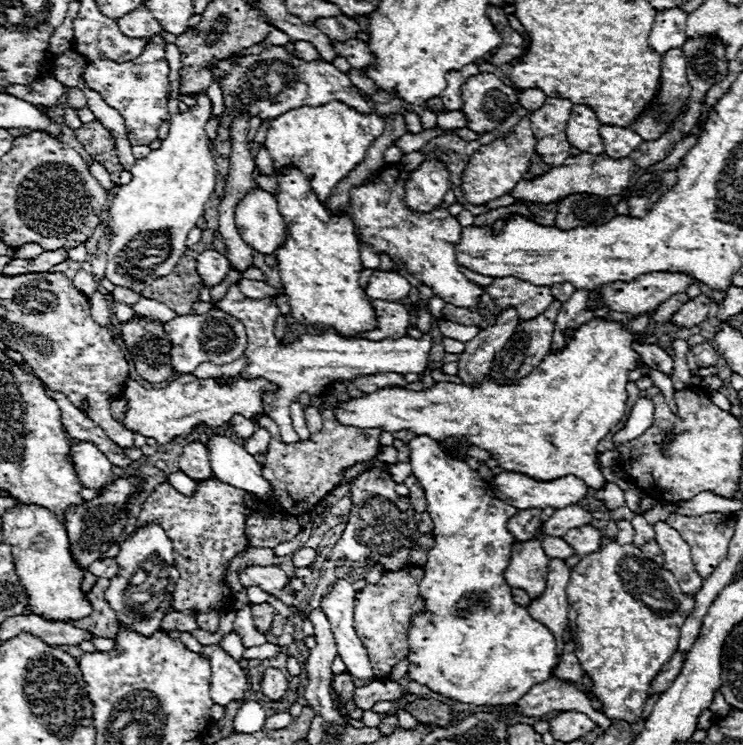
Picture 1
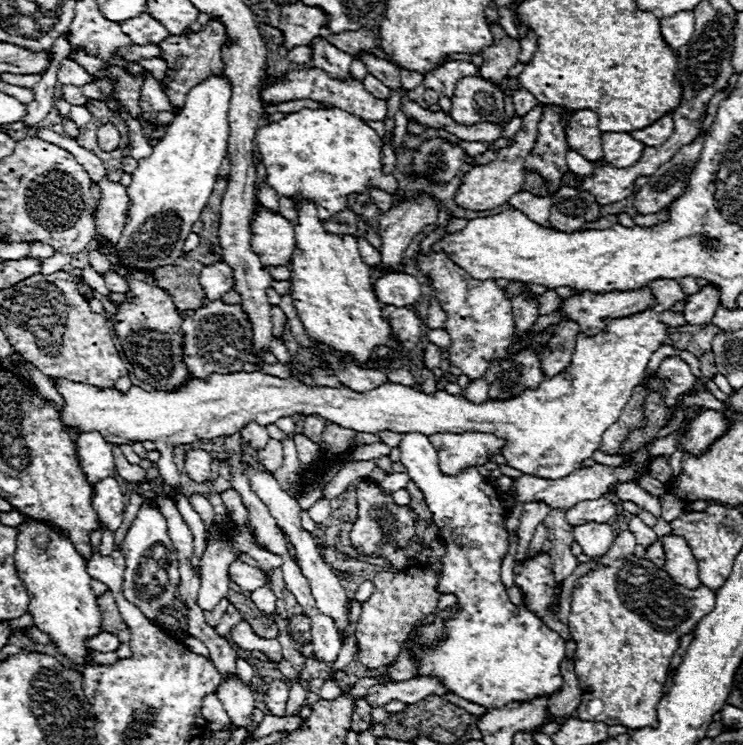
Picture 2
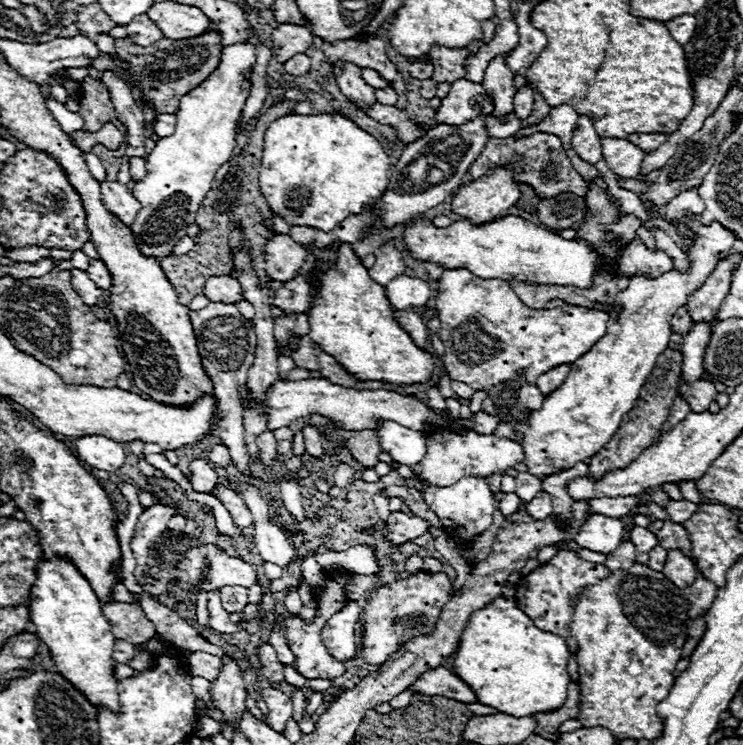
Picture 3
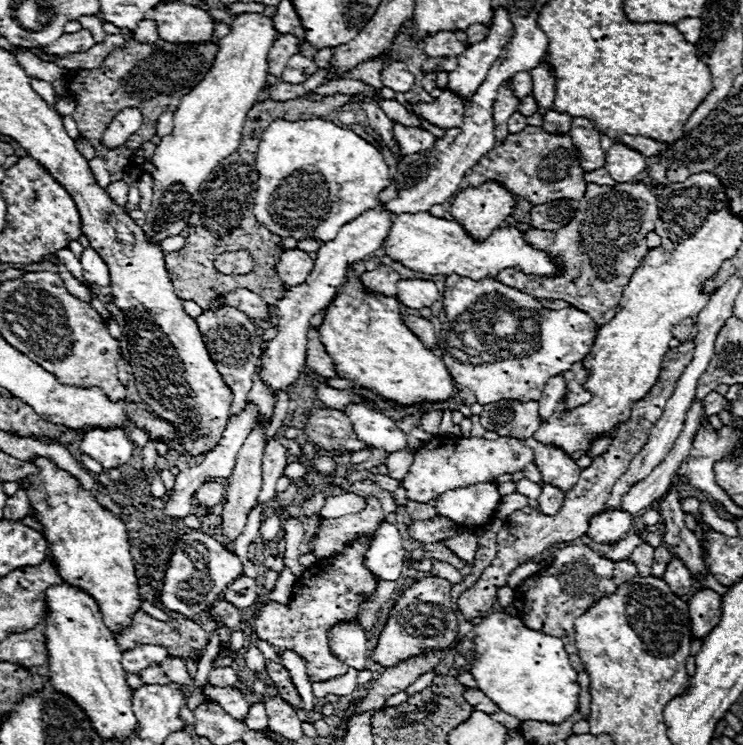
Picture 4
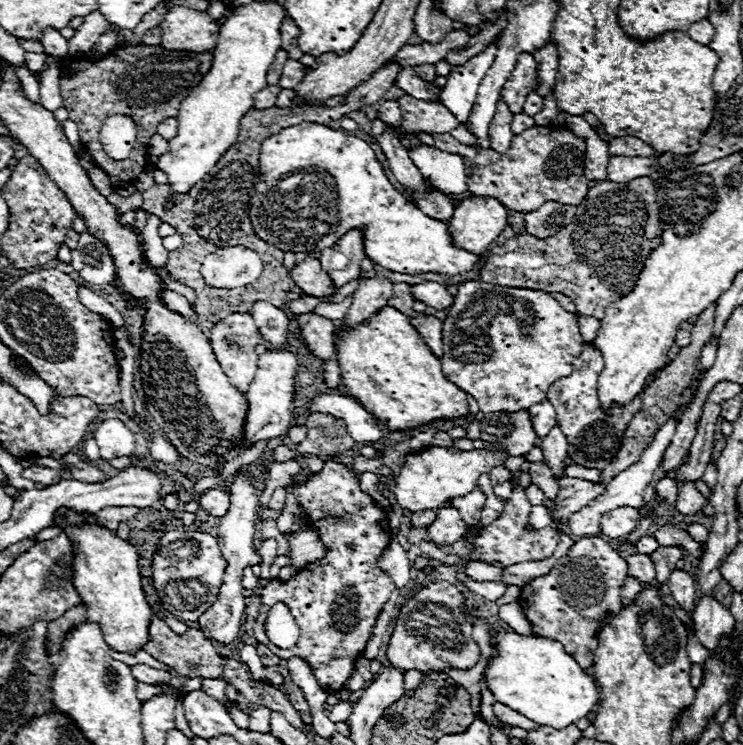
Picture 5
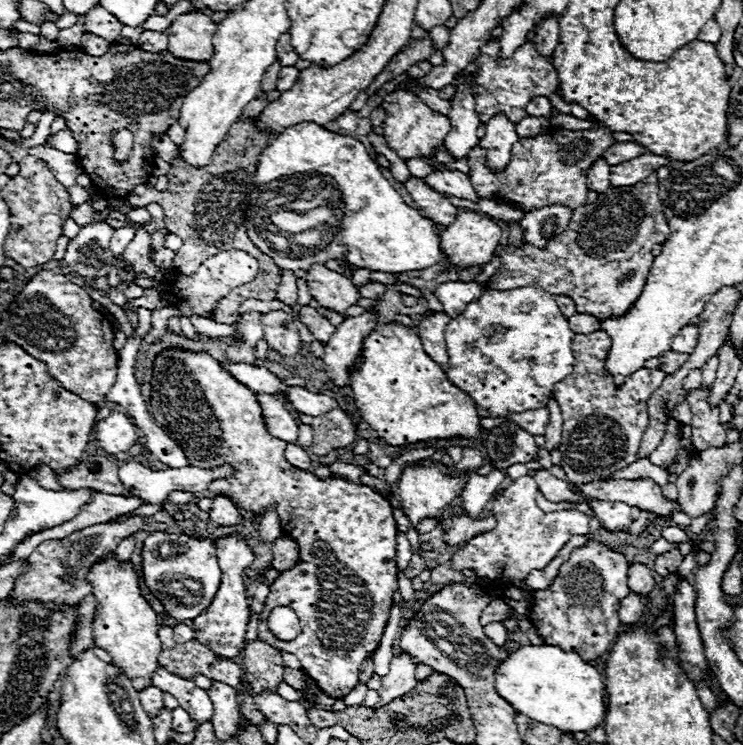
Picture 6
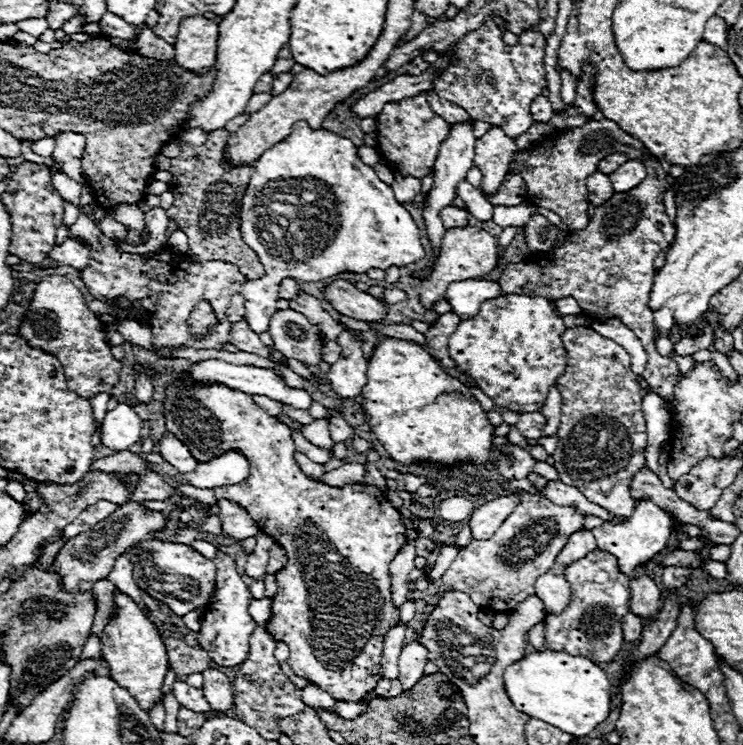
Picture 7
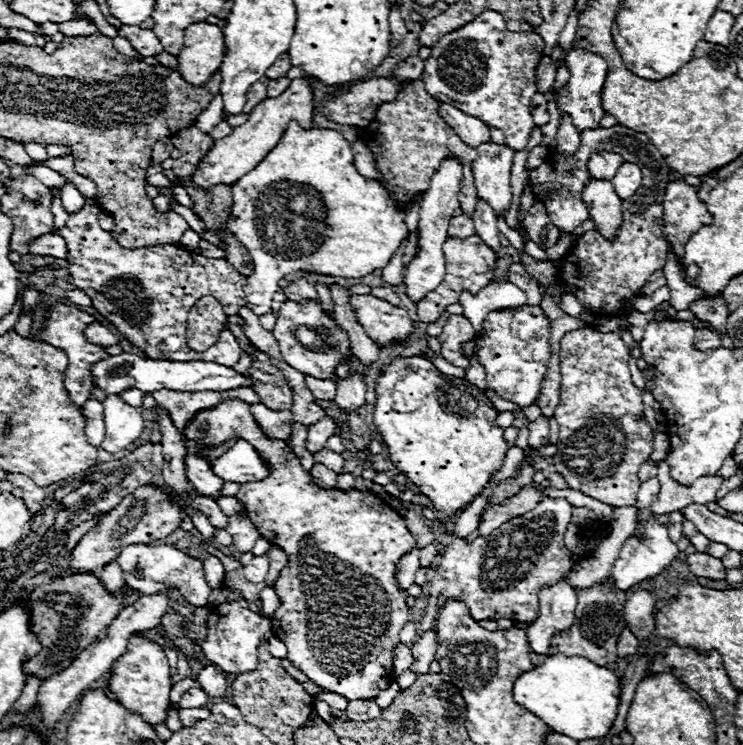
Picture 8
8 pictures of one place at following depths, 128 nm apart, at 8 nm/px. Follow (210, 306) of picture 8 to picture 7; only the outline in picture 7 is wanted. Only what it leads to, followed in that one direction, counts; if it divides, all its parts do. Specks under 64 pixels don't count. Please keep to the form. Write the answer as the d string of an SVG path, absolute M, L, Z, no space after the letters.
M200 302L196 306L196 310L192 312L190 316L190 328L192 328L192 334L198 334L198 336L204 336L208 332L208 328L214 324L214 312L210 308L208 302Z

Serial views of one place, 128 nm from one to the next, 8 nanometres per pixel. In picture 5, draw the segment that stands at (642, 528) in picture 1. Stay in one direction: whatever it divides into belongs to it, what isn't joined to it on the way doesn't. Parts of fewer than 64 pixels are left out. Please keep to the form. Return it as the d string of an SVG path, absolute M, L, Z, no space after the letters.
M632 554L626 558L628 562L628 574L638 578L642 584L652 584L654 582L654 562L648 554Z

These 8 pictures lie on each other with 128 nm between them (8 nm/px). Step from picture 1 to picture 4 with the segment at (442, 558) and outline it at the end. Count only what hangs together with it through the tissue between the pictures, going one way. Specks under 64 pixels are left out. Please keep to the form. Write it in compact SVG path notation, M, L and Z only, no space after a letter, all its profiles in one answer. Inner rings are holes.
M358 404L348 406L346 416L350 418L358 438L372 448L380 448L386 452L398 452L408 448L406 432L400 430L392 418ZM480 482L474 486L448 490L432 504L438 516L446 516L460 526L470 524L470 528L478 528L492 518L498 502L500 494L496 486L492 482ZM506 610L484 616L480 624L474 626L474 632L474 660L470 662L470 674L478 688L502 712L520 722L538 720L552 724L574 714L580 692L576 682L578 672L572 668L560 638L528 628L518 616L510 616Z

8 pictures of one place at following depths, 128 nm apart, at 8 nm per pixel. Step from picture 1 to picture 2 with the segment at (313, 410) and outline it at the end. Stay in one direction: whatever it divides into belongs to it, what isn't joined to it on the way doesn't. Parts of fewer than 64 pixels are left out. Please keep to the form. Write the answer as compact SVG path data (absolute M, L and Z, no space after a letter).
M306 416L306 418L304 418L304 434L306 434L312 442L320 442L320 434L322 434L324 426L326 426L324 418L318 418L318 416Z

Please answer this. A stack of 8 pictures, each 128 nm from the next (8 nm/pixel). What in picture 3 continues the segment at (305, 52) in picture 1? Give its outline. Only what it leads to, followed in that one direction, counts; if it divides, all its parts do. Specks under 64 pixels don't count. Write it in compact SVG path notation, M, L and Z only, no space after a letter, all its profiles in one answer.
M294 54L294 58L284 62L284 70L292 76L300 76L306 74L310 70L310 58L306 54Z

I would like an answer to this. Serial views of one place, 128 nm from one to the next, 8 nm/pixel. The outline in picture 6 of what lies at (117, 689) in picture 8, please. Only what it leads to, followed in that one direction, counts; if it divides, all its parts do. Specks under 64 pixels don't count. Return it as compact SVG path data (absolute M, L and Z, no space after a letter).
M110 556L102 562L96 562L86 574L86 582L92 584L92 594L96 596L96 614L92 622L94 646L106 650L112 656L116 666L122 666L122 672L138 686L138 690L150 686L150 676L158 670L158 654L162 642L158 638L158 620L156 612L144 600L138 588L138 574L132 562L122 564L116 556Z

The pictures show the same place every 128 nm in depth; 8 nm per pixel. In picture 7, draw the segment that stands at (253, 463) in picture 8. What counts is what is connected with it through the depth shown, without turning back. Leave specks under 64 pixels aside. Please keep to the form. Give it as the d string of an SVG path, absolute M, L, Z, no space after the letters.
M238 452L222 454L210 462L198 464L192 474L178 472L174 478L178 482L196 486L196 488L216 488L226 484L240 484L248 476L248 460Z

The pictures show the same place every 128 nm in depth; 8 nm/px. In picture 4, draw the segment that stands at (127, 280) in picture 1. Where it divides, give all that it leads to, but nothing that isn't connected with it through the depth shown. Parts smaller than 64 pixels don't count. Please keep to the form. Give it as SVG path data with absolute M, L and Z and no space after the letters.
M242 14L232 22L230 34L218 40L214 68L210 68L206 78L182 98L174 112L174 132L164 136L154 150L152 210L146 212L146 222L142 226L148 242L160 244L168 236L178 236L188 228L194 194L200 184L220 160L230 156L240 144L246 114L266 82L268 50L276 38L278 32L274 30L272 18L262 14Z

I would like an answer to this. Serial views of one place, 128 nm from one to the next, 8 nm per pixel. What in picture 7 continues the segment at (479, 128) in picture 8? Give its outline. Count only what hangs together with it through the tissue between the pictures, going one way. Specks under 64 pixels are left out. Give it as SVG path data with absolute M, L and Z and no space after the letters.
M432 90L426 92L426 96L430 104L430 108L432 108L438 116L446 118L446 122L448 122L448 124L462 122L462 120L470 120L470 122L474 124L474 120L468 116L468 112L466 112L466 110L462 110L460 106L452 104L452 102L448 102L448 100L442 100L442 98L440 98L438 94L434 94Z

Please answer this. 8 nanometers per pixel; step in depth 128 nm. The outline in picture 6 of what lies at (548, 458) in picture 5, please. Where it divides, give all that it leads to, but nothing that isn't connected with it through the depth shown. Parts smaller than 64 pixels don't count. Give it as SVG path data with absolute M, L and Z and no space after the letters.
M550 398L548 408L550 408L550 424L546 426L546 434L544 434L544 438L546 438L544 448L550 452L550 450L558 448L562 442L562 414L560 414L560 408L554 398Z

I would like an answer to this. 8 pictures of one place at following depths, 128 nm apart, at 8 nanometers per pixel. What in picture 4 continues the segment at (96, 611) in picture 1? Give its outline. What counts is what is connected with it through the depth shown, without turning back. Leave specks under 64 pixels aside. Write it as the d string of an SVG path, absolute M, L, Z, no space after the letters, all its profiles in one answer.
M138 610L132 616L132 624L124 632L116 634L116 642L122 650L132 650L132 646L138 644L160 644L170 650L170 656L192 654L198 658L198 650L208 644L208 638L206 632L188 618L160 622Z

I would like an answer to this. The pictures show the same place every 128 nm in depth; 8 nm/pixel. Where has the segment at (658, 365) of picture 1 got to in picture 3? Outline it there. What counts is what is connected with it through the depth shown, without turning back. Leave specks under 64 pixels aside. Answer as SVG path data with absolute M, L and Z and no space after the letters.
M680 374L680 384L678 384L678 394L682 398L686 398L688 406L694 412L704 412L708 410L710 402L716 398L716 388L714 384L706 382L706 380L698 380L698 382L684 382L682 374Z

